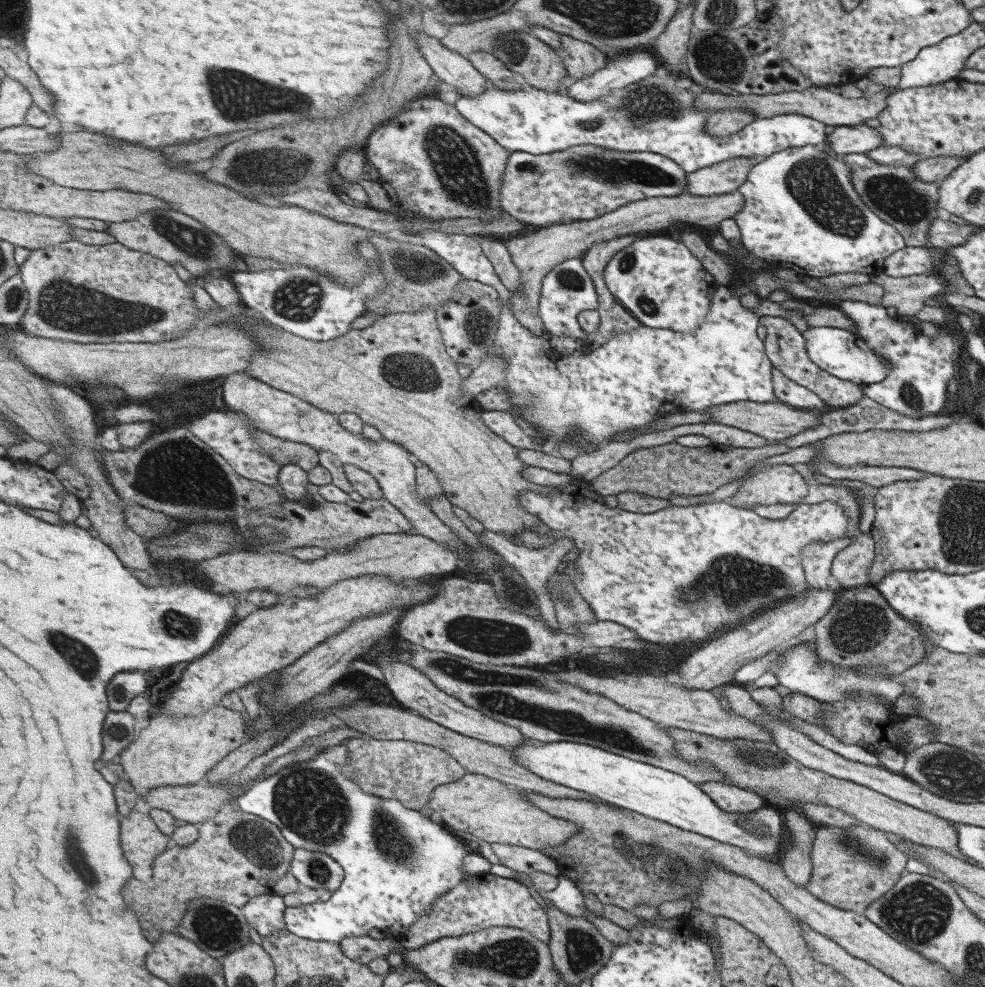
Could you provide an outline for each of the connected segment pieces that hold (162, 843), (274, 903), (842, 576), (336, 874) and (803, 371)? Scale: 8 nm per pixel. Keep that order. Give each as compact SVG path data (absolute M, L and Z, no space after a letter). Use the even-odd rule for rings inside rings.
M131 810L129 816L121 816L121 850L131 862L133 878L149 882L153 874L153 862L173 844L151 814Z
M261 894L255 896L251 902L243 906L243 912L249 920L249 924L259 932L259 936L273 934L277 930L285 930L285 910L289 906L285 904L283 896L277 894Z
M859 532L849 546L845 546L841 552L835 554L829 566L831 580L835 582L835 588L855 588L855 586L867 586L865 572L873 562L873 550L875 540L869 532Z
M307 848L295 850L291 872L295 874L295 878L299 878L301 884L331 892L337 892L343 886L347 874L343 864L339 864L333 856Z
M761 316L759 320L765 328L765 354L769 358L769 362L773 364L773 368L781 370L781 374L785 374L785 378L793 380L795 384L803 386L803 388L809 388L811 392L815 392L821 402L827 402L829 406L835 406L835 408L849 408L853 404L857 404L863 396L861 396L861 390L857 384L853 382L847 382L847 380L839 380L837 376L831 376L829 372L825 370L819 370L807 356L805 352L805 340L801 336L801 328L797 322L791 322L789 318L773 318L773 316Z

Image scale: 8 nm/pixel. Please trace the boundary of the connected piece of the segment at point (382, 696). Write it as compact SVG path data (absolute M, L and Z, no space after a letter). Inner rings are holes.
M353 660L349 664L349 674L345 674L339 680L339 684L341 686L353 686L353 688L361 690L361 700L367 700L373 706L377 706L377 704L383 704L383 706L389 706L389 708L401 706L389 694L381 670L373 664L363 662L363 660Z

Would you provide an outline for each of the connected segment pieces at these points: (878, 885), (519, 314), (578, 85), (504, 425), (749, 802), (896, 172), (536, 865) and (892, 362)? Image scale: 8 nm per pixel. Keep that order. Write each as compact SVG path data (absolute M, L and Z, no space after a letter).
M817 826L811 850L813 876L807 890L821 902L839 910L855 912L867 908L873 900L889 892L905 866L905 854L893 846L885 832L873 828L823 828Z
M683 192L681 196L673 198L647 198L637 200L631 204L625 204L617 208L615 212L607 212L605 216L599 216L597 220L581 220L581 222L569 222L569 224L557 224L549 228L541 228L529 236L513 238L505 242L505 248L511 256L511 262L519 270L519 286L515 290L505 290L505 296L499 296L499 306L503 312L511 312L525 328L529 328L533 334L545 332L545 326L539 318L539 300L541 300L541 282L543 278L563 260L567 258L581 258L589 246L613 238L621 238L635 232L659 232L667 230L667 226L675 222L691 224L691 226L719 226L721 220L729 220L741 212L745 206L745 198L741 192L729 192L729 194L713 194L713 196L695 196Z
M629 52L615 56L613 60L607 54L605 66L571 84L567 94L581 102L595 102L599 96L607 96L611 90L621 90L627 84L635 84L657 70L659 68L655 68L653 56L647 52Z
M483 412L481 420L491 432L501 436L505 442L509 442L515 448L527 448L527 450L541 448L541 444L537 440L523 434L523 430L513 422L515 418L509 412Z
M707 782L699 784L699 788L711 796L711 800L721 808L729 812L753 812L763 806L763 798L755 792L731 786L731 784L721 784L721 782Z
M881 146L869 154L847 154L845 162L851 168L851 182L857 188L865 206L895 232L903 236L905 246L927 248L929 246L929 226L937 218L939 184L923 182L915 176L913 166L917 156L907 154L897 146Z
M489 844L489 846L493 854L497 856L497 860L515 872L525 872L525 874L543 872L551 876L561 874L559 864L543 852L529 850L529 848L517 848L517 846L503 846L503 844Z
M845 300L839 302L837 308L845 312L847 320L855 324L855 334L863 348L867 346L879 360L883 360L885 368L889 368L885 380L865 386L865 396L905 416L937 416L945 402L947 382L959 374L955 370L955 362L959 356L959 338L949 336L939 328L935 338L927 338L921 334L921 328L917 324L889 318L883 308L869 306L865 302Z

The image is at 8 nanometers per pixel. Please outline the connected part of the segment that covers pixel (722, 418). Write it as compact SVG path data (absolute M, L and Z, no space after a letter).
M739 402L739 404L723 404L717 408L709 408L705 414L713 418L713 424L723 424L723 426L733 426L751 434L757 434L765 438L769 444L779 444L785 442L791 436L797 436L809 428L815 428L821 424L821 412L813 408L795 408L783 402Z

